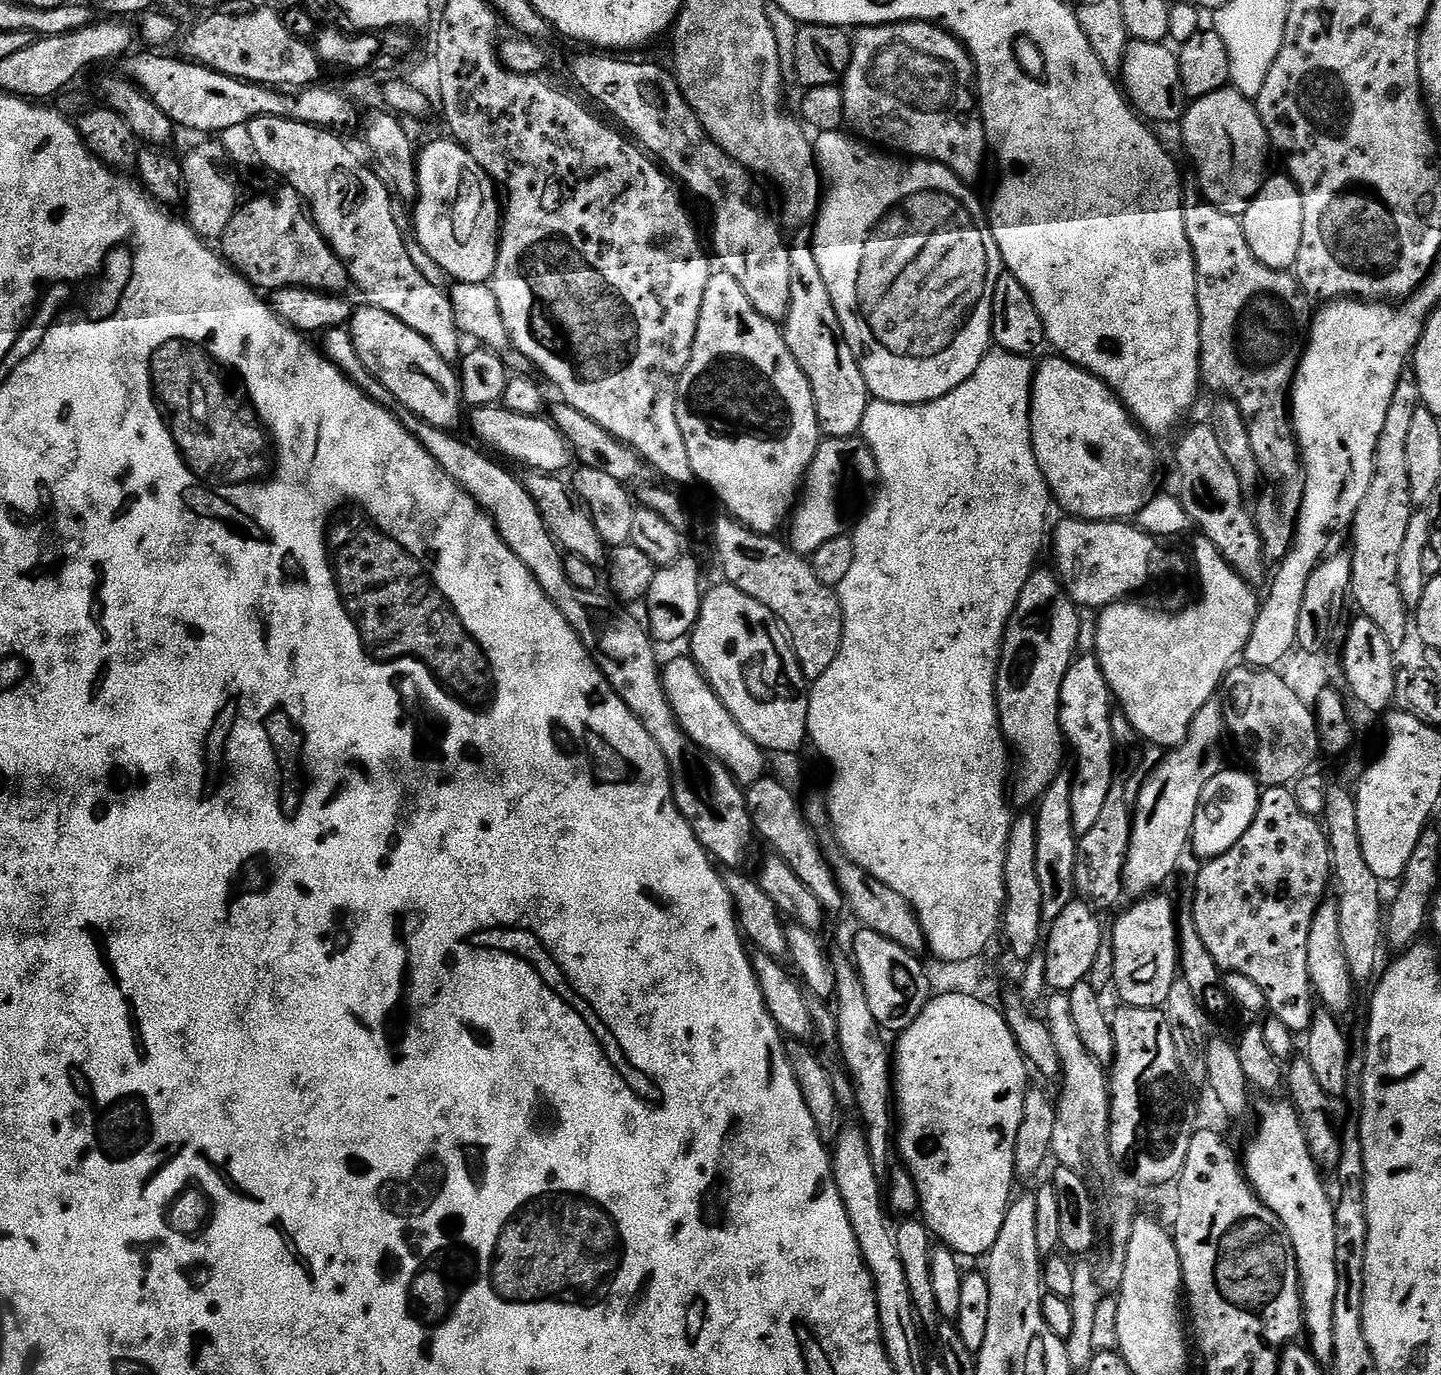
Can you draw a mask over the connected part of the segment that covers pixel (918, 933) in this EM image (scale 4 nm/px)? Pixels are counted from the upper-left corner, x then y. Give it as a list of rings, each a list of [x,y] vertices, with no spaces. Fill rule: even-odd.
[[[833,846],[832,849],[829,847],[826,855],[844,895],[847,911],[849,913],[852,911],[861,920],[859,923],[863,927],[882,934],[882,938],[890,938],[890,942],[898,942],[898,946],[902,946],[913,954],[925,951],[924,931],[918,922],[916,912],[910,906],[910,902],[906,902],[906,898],[898,894],[898,890],[890,890],[890,886],[870,882],[864,868],[854,863],[849,856],[844,855],[839,847]]]

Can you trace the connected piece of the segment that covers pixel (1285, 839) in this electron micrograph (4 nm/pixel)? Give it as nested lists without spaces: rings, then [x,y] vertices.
[[[1265,787],[1260,793],[1257,816],[1246,834],[1232,849],[1207,861],[1194,881],[1196,901],[1190,904],[1198,934],[1206,942],[1206,950],[1218,962],[1221,973],[1246,974],[1262,986],[1268,999],[1267,1011],[1276,1016],[1293,1034],[1307,1033],[1314,1015],[1314,993],[1310,970],[1306,966],[1306,942],[1316,911],[1325,903],[1328,884],[1333,883],[1332,847],[1328,844],[1325,825],[1308,816],[1298,806],[1291,787]]]

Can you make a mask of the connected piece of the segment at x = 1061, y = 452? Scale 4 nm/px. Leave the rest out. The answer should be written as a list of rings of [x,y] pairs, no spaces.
[[[1052,354],[1049,360],[1037,363],[1032,378],[1032,445],[1034,446],[1034,458],[1038,458],[1038,466],[1048,483],[1048,491],[1051,492],[1053,501],[1065,508],[1069,517],[1077,520],[1122,520],[1127,521],[1135,517],[1142,510],[1142,506],[1153,495],[1152,483],[1156,480],[1156,452],[1152,449],[1153,441],[1147,432],[1132,419],[1123,402],[1114,395],[1108,385],[1102,383],[1094,374],[1090,374],[1085,368],[1079,368],[1059,354]]]

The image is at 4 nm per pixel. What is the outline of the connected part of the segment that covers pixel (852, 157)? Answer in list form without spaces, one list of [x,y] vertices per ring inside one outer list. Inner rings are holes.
[[[844,130],[819,133],[814,140],[814,151],[826,191],[814,221],[816,237],[813,235],[810,243],[814,258],[818,258],[818,270],[822,270],[822,278],[826,281],[826,290],[830,290],[830,302],[834,302],[838,322],[842,326],[850,350],[854,350],[854,358],[862,370],[862,378],[866,378],[869,393],[875,399],[895,404],[929,404],[931,400],[950,394],[950,390],[962,386],[962,382],[966,382],[970,374],[978,370],[978,362],[982,362],[982,358],[994,344],[994,286],[998,286],[998,278],[1000,273],[1005,271],[1005,267],[1002,254],[998,250],[998,242],[992,237],[992,225],[985,205],[984,208],[980,205],[979,198],[972,193],[975,191],[969,185],[935,160],[897,158],[853,138]]]

